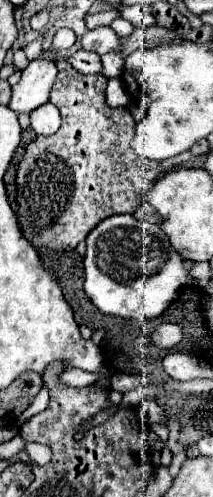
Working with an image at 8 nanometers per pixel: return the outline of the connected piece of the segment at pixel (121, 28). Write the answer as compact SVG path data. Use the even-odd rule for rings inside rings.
M116 17L114 21L112 21L112 25L110 25L118 35L122 35L122 37L128 37L132 31L134 31L134 25L130 23L130 21L126 21L126 19L122 19L122 17Z

